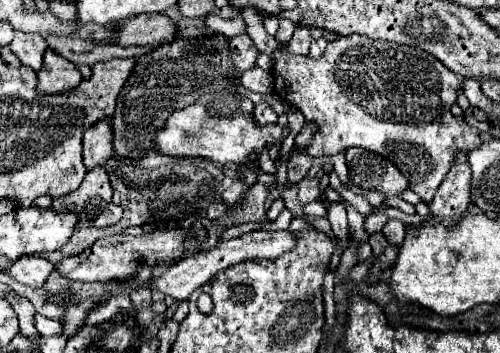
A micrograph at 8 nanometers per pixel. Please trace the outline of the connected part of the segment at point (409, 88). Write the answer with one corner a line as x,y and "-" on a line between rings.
350,34
330,42
324,56
318,60
308,56
292,56
286,52
274,52
272,60
275,92
281,94
282,85
286,91
285,101
300,108
306,120
314,120
318,124
318,132
312,144
306,148
306,152
314,158
332,156
352,146
378,152
394,162
410,182
408,188
428,202
448,174
448,168
452,168
456,152
466,154
482,144
480,132
466,120
456,120
450,112
450,106
456,102
456,88
460,84
458,76
420,48

